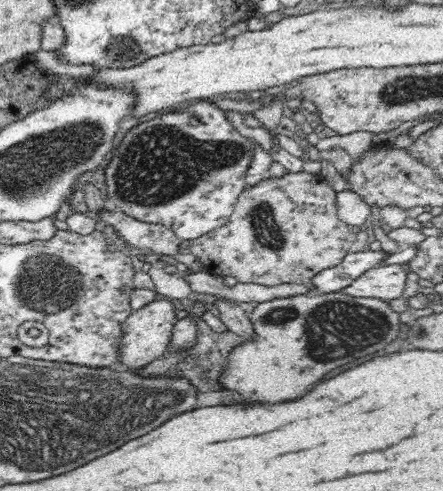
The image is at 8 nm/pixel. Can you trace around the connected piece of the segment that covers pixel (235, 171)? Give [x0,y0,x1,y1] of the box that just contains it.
[104,100,252,241]

